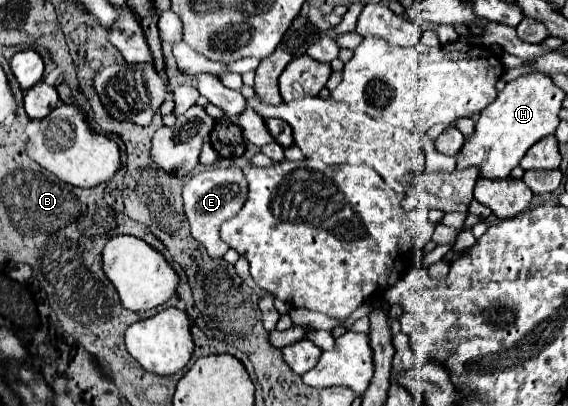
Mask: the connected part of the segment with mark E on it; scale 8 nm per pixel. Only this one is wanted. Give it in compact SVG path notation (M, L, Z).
M227 167L227 169L205 169L197 175L193 175L187 185L183 187L185 195L185 215L191 225L191 235L205 247L207 255L211 259L221 259L227 253L227 245L219 237L219 227L223 221L235 217L245 199L247 199L247 181L239 167Z

